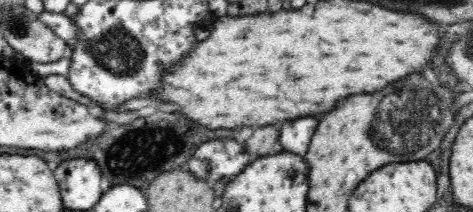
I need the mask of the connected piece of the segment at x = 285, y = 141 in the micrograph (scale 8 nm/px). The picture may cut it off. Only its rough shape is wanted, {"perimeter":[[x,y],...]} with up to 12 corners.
{"perimeter":[[317,118],[281,124],[278,148],[304,155]]}

